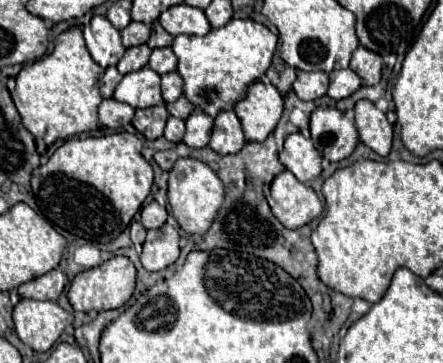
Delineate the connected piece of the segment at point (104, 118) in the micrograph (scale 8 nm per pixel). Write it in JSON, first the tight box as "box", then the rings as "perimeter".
{"box":[99,99,135,129],"perimeter":[[[103,99],[99,105],[99,121],[109,129],[123,129],[133,121],[135,109],[115,99]]]}

